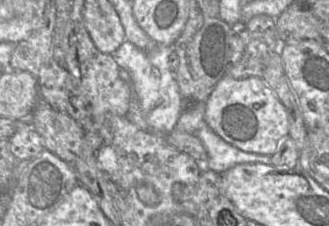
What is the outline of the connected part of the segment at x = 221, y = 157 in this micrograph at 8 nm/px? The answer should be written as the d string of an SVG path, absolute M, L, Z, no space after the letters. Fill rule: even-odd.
M204 121L199 124L195 134L207 153L205 163L201 164L214 172L221 174L233 166L243 163L272 165L270 156L245 152L236 148L218 136Z

